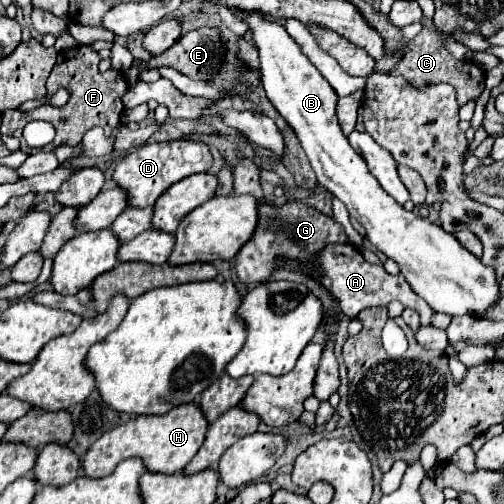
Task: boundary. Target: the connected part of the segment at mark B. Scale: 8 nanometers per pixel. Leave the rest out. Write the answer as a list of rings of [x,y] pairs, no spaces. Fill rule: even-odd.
[[[232,10],[232,14],[248,24],[260,54],[260,74],[266,96],[278,114],[296,132],[316,172],[318,184],[346,204],[350,216],[354,216],[364,226],[368,240],[388,258],[398,262],[412,290],[422,296],[436,312],[452,316],[482,316],[488,304],[494,304],[500,292],[494,268],[484,266],[478,258],[474,258],[452,234],[444,232],[442,226],[404,210],[388,192],[382,190],[378,180],[370,174],[362,156],[358,156],[348,144],[348,138],[338,124],[338,96],[334,88],[308,60],[300,44],[286,32],[284,26],[270,22],[262,12],[254,10]]]

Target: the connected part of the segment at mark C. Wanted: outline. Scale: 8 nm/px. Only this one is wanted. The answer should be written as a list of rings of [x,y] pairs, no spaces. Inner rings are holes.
[[[422,28],[422,32],[410,42],[404,60],[392,72],[406,76],[406,80],[410,80],[410,84],[414,84],[414,86],[428,86],[428,84],[438,84],[438,82],[452,84],[456,90],[458,102],[462,106],[466,100],[480,96],[480,92],[484,88],[484,70],[478,68],[472,60],[464,60],[464,62],[454,60],[442,46],[442,34],[444,32],[440,32],[440,30],[430,32],[430,30]]]

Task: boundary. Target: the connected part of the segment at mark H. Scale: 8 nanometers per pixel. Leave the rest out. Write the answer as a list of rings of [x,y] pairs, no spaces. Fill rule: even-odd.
[[[196,402],[182,404],[172,408],[170,412],[162,416],[152,416],[152,414],[142,414],[126,424],[120,424],[106,434],[102,434],[88,450],[84,458],[84,474],[92,478],[102,478],[114,472],[114,468],[126,460],[126,458],[142,458],[146,464],[146,470],[150,472],[164,472],[164,474],[174,474],[182,472],[186,464],[194,458],[194,454],[200,450],[206,430],[208,430],[208,420],[202,416],[202,408]]]

